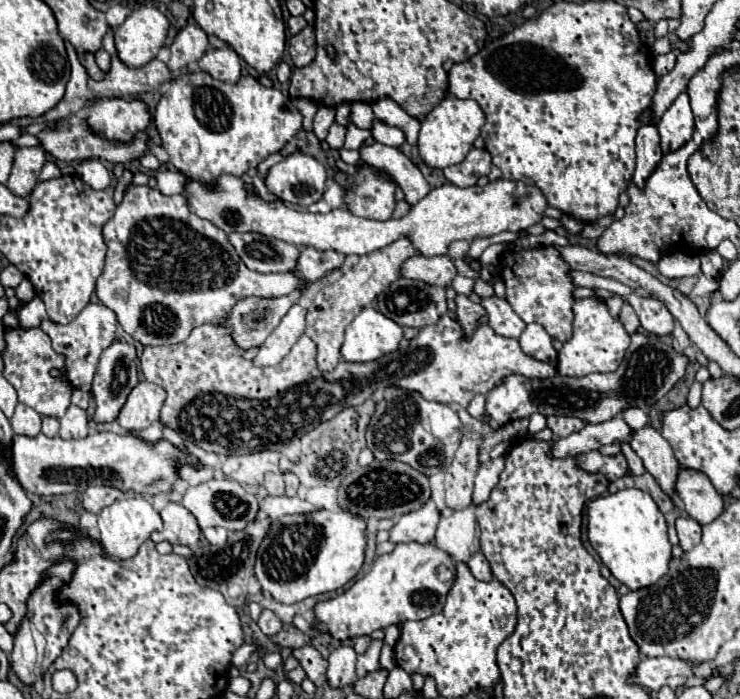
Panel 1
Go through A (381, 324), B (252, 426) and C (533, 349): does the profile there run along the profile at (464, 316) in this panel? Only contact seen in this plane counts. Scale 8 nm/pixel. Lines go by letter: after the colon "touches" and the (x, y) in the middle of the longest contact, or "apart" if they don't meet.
A: apart
B: touches (461, 331)
C: apart

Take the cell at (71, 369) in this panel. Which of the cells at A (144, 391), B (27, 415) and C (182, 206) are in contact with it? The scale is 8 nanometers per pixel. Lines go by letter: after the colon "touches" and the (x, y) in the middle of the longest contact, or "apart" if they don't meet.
A: apart
B: apart
C: touches (111, 310)

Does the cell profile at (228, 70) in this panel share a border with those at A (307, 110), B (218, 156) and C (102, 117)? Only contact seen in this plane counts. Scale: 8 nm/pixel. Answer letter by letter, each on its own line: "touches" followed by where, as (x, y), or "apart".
A: apart
B: touches (220, 79)
C: apart

